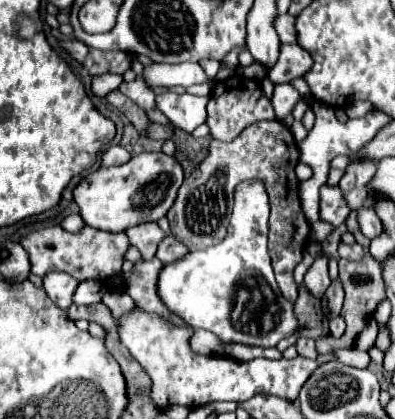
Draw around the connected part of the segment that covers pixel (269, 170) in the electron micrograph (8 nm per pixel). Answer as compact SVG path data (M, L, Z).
M258 121L244 129L244 133L240 133L240 137L230 143L212 141L208 145L208 155L200 161L192 175L184 179L178 197L166 215L170 221L172 235L166 235L160 241L156 257L164 265L168 265L170 261L180 259L188 249L206 249L214 243L220 243L226 237L236 185L244 179L260 179L270 197L268 251L272 257L276 281L280 285L282 295L288 301L296 301L298 287L292 279L292 271L302 261L304 247L310 239L310 223L304 217L298 193L300 181L294 175L294 167L298 161L300 151L296 147L296 139L292 131L280 121Z

